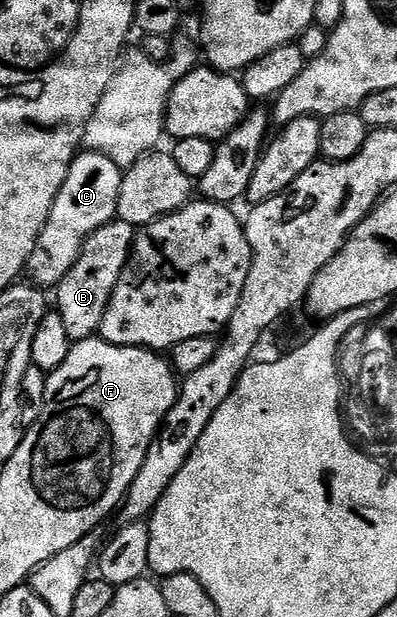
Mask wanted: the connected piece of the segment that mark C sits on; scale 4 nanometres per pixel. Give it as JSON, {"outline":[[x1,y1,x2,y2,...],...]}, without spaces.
{"outline":[[82,151,75,156,68,179,64,179,64,187,60,187,60,195,56,195,56,203,52,203,50,217,38,237,38,247,30,256,28,277,30,273,29,280,35,286,46,291,58,286,64,275,72,271,88,238,117,218,123,172,108,155]]}

